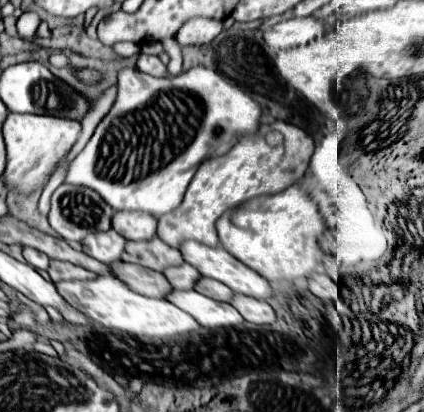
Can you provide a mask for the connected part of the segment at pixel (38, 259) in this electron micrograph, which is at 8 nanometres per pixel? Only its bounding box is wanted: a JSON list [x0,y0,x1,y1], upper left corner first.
[23,247,47,269]

